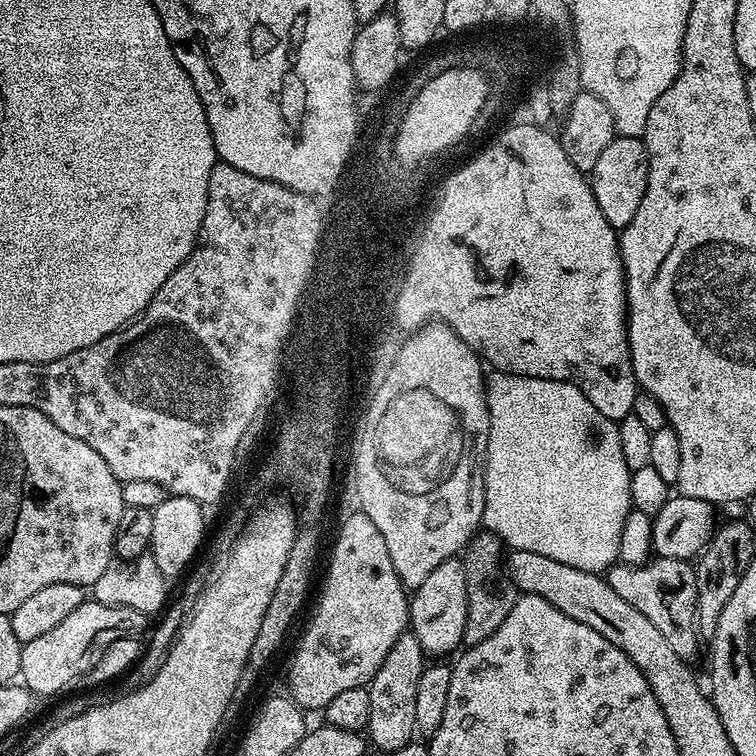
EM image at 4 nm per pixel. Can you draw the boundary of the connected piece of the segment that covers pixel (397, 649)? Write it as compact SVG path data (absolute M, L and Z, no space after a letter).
M406 630L390 646L390 654L378 666L378 674L367 685L370 694L370 722L366 729L367 739L384 754L394 750L402 750L402 746L413 743L417 735L414 722L414 701L418 695L418 678L422 678L422 670L426 666L426 654L418 642L418 638Z

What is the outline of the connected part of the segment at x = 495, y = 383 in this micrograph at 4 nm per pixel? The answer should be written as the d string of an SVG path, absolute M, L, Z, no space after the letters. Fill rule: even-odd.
M496 372L486 380L488 394L488 413L490 414L490 434L488 435L488 452L484 456L484 518L483 527L493 532L512 550L530 550L534 554L546 554L546 558L554 558L554 562L566 562L566 566L574 566L578 570L607 573L613 564L619 561L618 538L622 538L622 522L626 522L626 514L632 511L630 498L630 463L624 457L624 444L620 441L617 421L605 420L597 412L596 407L578 390L578 386L567 384L561 380L546 378L530 378L529 376L511 376L508 372ZM600 428L600 440L592 441L592 431Z

